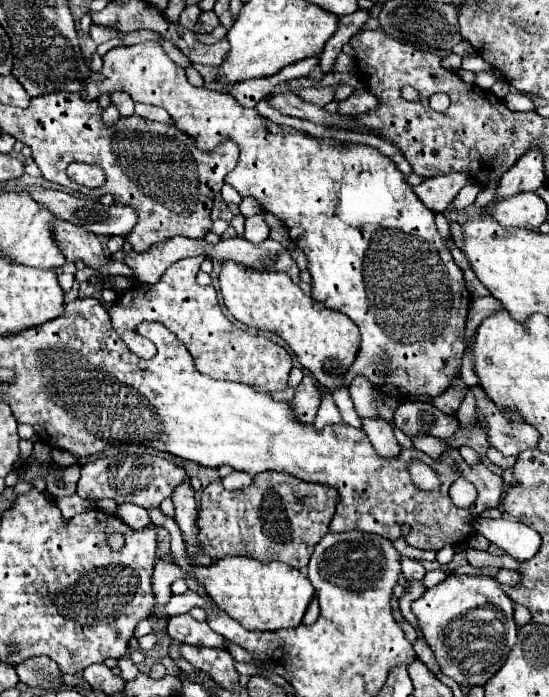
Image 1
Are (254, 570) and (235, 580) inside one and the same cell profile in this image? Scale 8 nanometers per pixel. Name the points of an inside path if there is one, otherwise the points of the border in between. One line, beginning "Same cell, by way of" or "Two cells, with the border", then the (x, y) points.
Same cell, by way of (244, 576)

